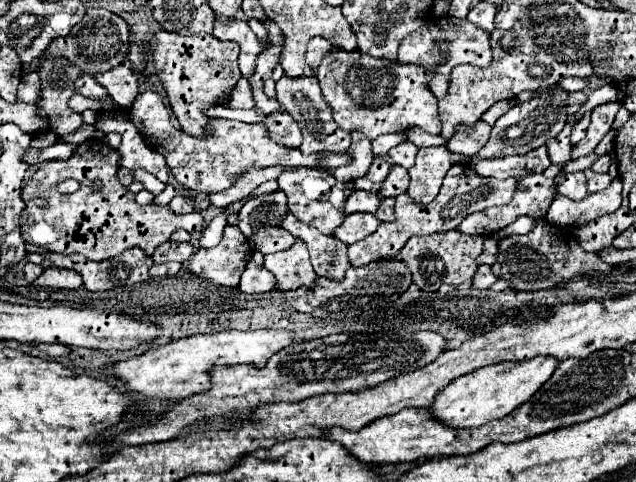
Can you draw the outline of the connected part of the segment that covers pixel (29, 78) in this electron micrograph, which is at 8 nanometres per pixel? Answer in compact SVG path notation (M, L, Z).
M37 72L25 74L25 76L21 78L17 96L19 96L19 100L23 100L23 102L37 102L37 100L39 100L39 96L41 96L41 78L37 76Z

